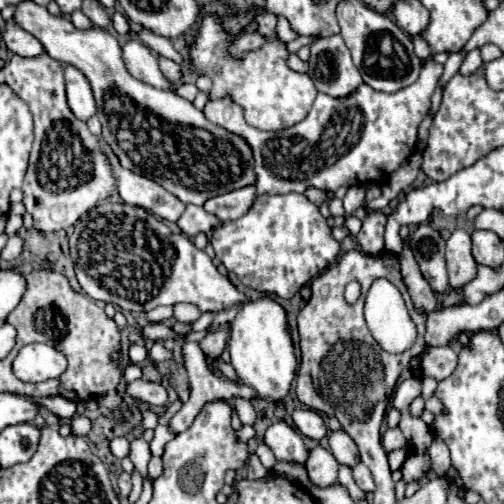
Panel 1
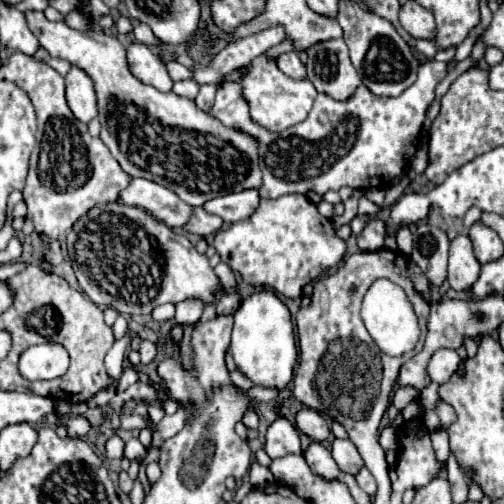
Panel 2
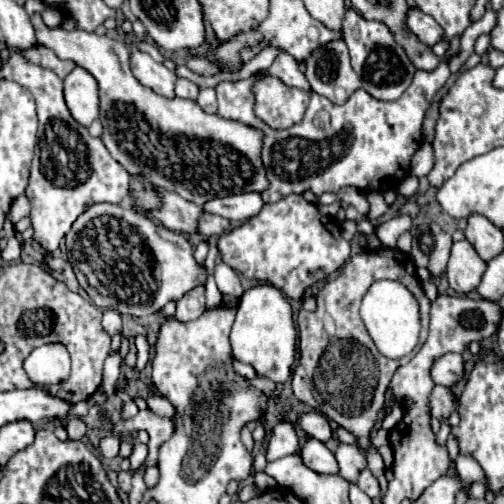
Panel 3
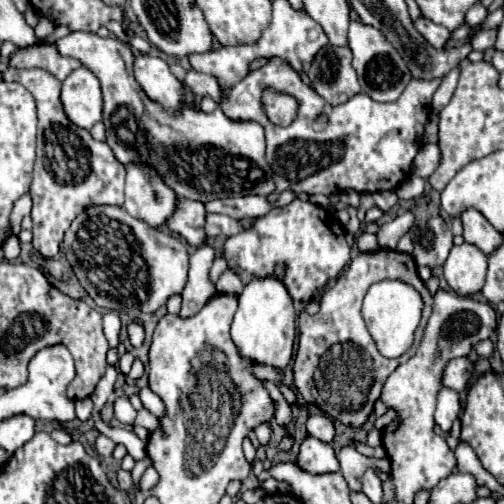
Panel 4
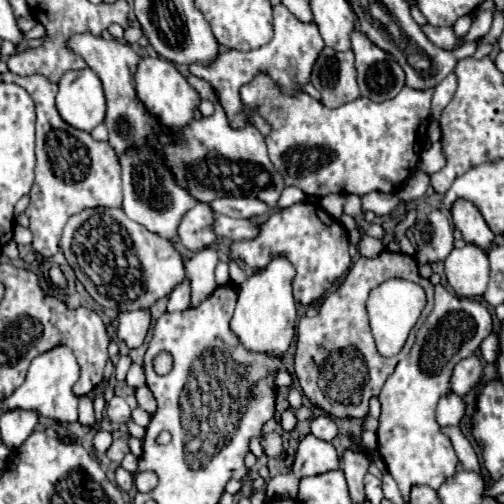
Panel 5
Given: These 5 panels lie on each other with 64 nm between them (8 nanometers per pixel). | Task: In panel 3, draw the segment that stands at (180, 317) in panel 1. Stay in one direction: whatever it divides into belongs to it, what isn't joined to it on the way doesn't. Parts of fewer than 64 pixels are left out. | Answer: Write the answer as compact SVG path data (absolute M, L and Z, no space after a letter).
M196 286L190 292L186 292L180 300L178 300L178 310L176 310L176 318L180 322L188 322L188 320L196 320L196 316L200 316L206 306L204 306L204 286Z

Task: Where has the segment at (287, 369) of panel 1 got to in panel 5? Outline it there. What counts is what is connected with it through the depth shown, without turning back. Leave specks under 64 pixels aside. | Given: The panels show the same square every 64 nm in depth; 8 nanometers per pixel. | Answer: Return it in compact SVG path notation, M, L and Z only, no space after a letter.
M278 256L272 258L272 262L266 268L254 272L240 286L230 328L248 350L268 352L278 358L282 358L284 352L288 350L296 326L296 302L292 296L292 278L294 278L294 266L288 262L288 258Z

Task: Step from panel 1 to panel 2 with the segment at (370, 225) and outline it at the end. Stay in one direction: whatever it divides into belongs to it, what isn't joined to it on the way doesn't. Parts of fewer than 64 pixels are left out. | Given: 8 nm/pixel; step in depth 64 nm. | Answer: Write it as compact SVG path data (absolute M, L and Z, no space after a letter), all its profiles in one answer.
M370 220L368 228L358 236L360 250L376 252L384 248L384 222L382 220Z

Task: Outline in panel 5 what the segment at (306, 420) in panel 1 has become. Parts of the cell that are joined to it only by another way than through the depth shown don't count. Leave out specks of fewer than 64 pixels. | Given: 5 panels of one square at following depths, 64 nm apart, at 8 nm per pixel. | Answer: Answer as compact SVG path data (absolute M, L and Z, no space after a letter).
M318 416L312 420L312 434L320 440L330 442L338 434L338 428L330 416Z

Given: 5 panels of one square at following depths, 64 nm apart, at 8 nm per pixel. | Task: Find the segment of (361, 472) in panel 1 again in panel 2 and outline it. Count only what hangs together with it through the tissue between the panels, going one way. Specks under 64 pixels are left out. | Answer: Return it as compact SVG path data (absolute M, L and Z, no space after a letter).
M362 468L362 470L356 474L356 482L358 482L358 486L360 486L368 496L374 496L374 494L376 494L376 480L374 480L374 476L368 472L368 468Z

